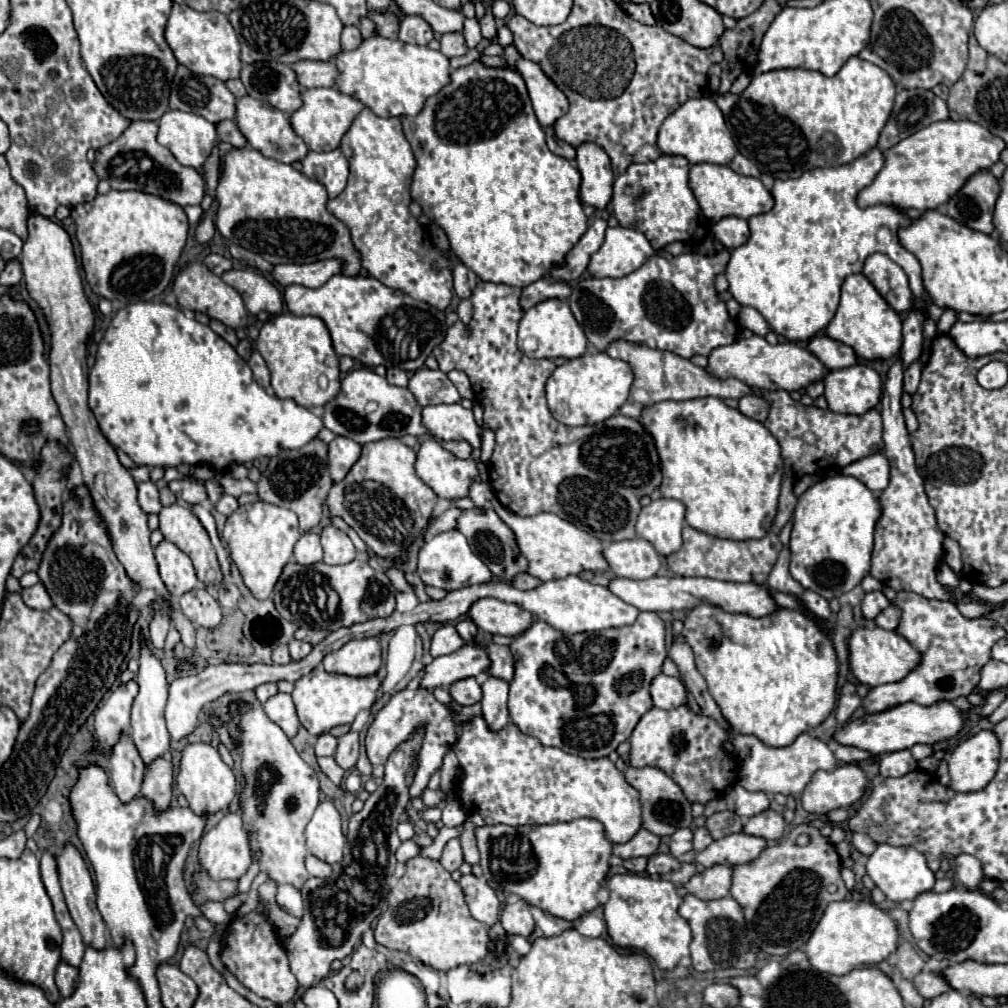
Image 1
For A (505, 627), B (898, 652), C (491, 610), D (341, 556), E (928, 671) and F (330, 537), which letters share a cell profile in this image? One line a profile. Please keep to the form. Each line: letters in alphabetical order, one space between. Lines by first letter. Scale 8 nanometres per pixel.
A C
B
D F
E

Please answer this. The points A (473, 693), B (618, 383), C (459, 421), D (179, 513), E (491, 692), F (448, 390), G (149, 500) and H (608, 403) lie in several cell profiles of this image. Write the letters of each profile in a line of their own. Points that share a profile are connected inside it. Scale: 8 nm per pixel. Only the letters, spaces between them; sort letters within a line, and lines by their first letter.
A
B H
C
D
E
F
G

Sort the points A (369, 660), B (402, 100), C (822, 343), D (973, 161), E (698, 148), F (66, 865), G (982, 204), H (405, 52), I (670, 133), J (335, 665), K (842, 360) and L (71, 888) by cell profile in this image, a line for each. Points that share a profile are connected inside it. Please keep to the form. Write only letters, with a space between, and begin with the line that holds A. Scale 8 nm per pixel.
A J
B H
C K
D
E I
F L
G

